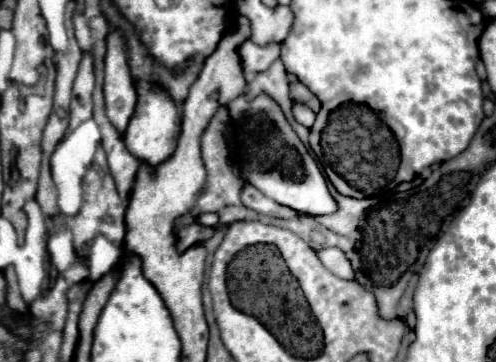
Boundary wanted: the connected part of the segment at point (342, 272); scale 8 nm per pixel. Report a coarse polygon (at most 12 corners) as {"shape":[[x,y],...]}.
{"shape":[[323,248],[319,260],[335,276],[355,280],[355,270],[343,250]]}

